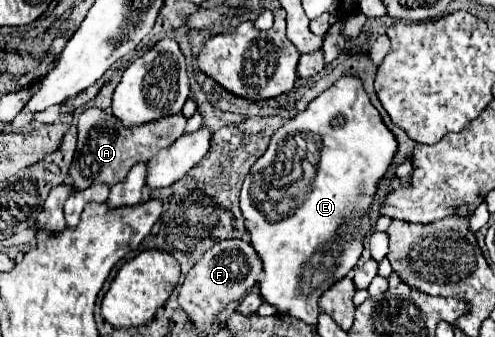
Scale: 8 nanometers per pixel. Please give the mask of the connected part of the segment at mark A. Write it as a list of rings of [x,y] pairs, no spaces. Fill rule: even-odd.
[[[86,109],[78,119],[78,147],[74,161],[70,165],[70,177],[74,191],[92,187],[94,183],[104,183],[108,187],[122,181],[136,163],[146,163],[160,149],[170,147],[184,131],[186,119],[182,115],[172,115],[172,119],[160,119],[156,123],[146,123],[132,131],[118,129],[116,117],[100,109]]]

